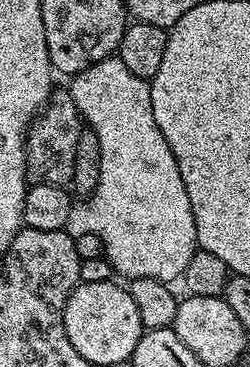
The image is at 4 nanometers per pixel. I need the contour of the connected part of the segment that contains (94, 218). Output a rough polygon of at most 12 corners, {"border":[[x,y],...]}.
{"border":[[116,55],[67,90],[99,138],[93,195],[118,277],[180,281],[199,251],[150,81]]}

